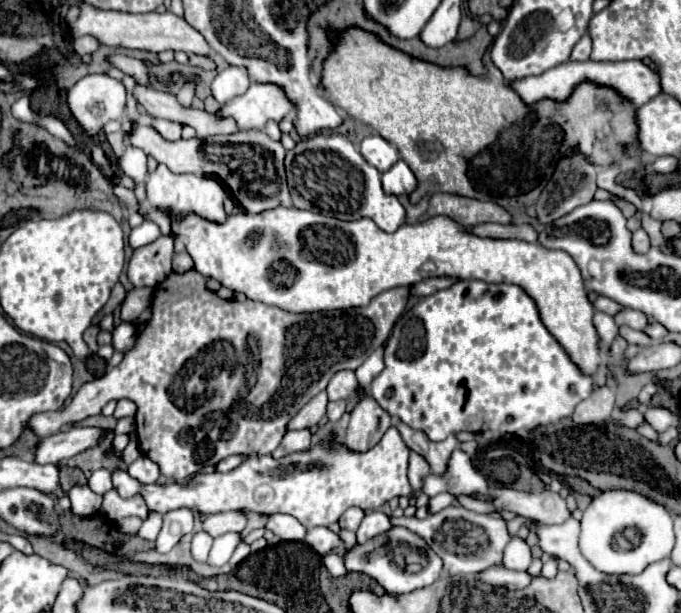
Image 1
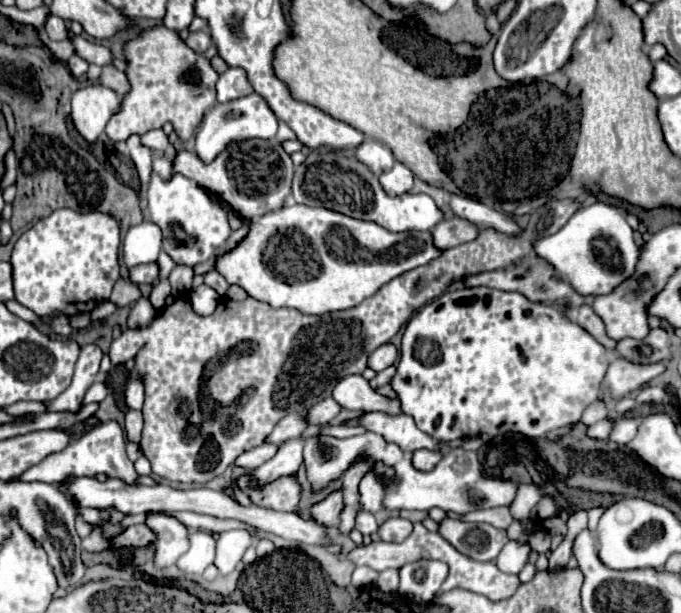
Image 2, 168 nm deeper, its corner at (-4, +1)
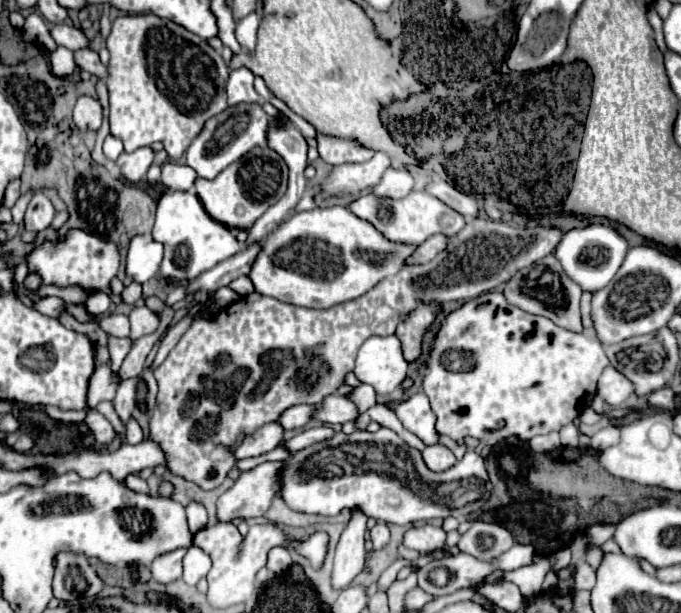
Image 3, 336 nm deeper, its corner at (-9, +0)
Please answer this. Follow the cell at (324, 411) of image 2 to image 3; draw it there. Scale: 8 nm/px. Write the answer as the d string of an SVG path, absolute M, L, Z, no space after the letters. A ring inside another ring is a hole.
M310 405L288 407L288 409L278 417L278 423L282 425L282 429L284 429L284 431L304 427L304 425L312 419L312 411L314 411L314 409L316 409L316 407L310 407Z

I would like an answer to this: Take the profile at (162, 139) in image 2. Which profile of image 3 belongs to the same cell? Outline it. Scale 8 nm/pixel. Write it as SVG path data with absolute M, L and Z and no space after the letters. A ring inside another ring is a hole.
M142 147L134 153L122 153L116 165L120 167L120 173L124 179L128 179L130 183L136 183L144 179L148 167L152 165L152 159L154 159L154 151L150 147Z

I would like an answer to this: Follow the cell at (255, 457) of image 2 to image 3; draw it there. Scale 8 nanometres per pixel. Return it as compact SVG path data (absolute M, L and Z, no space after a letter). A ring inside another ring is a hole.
M322 425L322 427L314 427L314 429L306 429L302 433L298 433L296 437L292 437L290 441L286 441L284 445L290 449L290 453L296 453L300 449L306 449L314 443L320 443L322 439L330 439L336 431L328 425Z

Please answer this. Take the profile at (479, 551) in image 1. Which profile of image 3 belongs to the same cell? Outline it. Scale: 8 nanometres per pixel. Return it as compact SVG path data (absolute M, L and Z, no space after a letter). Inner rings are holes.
M476 521L476 523L460 537L458 549L460 549L462 553L474 555L476 559L490 561L490 559L498 557L500 553L508 551L512 545L514 545L514 539L512 539L512 535L510 535L508 529L504 529L502 525Z

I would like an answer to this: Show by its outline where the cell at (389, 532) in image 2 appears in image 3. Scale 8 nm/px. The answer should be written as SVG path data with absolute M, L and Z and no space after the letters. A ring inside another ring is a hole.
M420 525L420 527L410 529L404 535L404 545L410 549L416 549L420 553L442 549L446 545L446 531L442 527Z

